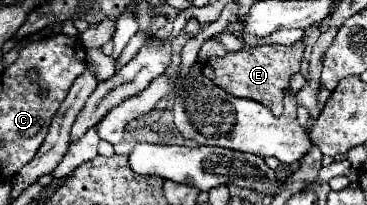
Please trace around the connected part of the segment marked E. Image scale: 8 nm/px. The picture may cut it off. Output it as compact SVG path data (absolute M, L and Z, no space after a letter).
M297 42L293 46L271 44L271 46L245 48L239 54L227 54L223 58L209 60L203 72L227 94L257 100L267 108L271 108L275 116L279 116L283 112L283 90L289 88L289 78L299 72L303 48L305 48L303 42Z

